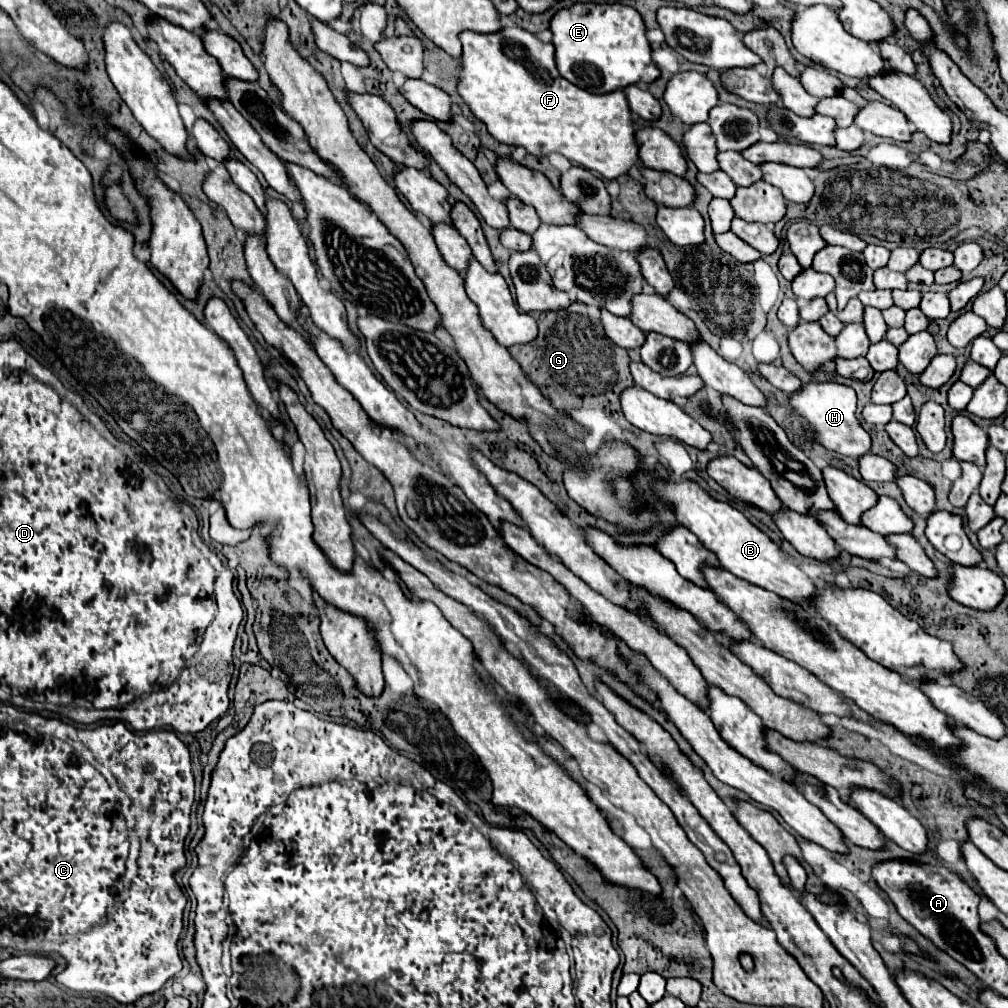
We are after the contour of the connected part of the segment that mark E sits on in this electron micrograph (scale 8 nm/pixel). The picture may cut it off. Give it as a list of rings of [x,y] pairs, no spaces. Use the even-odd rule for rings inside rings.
[[[574,2],[552,16],[550,32],[560,76],[592,94],[606,94],[636,82],[650,84],[660,74],[650,60],[644,22],[630,6]]]

